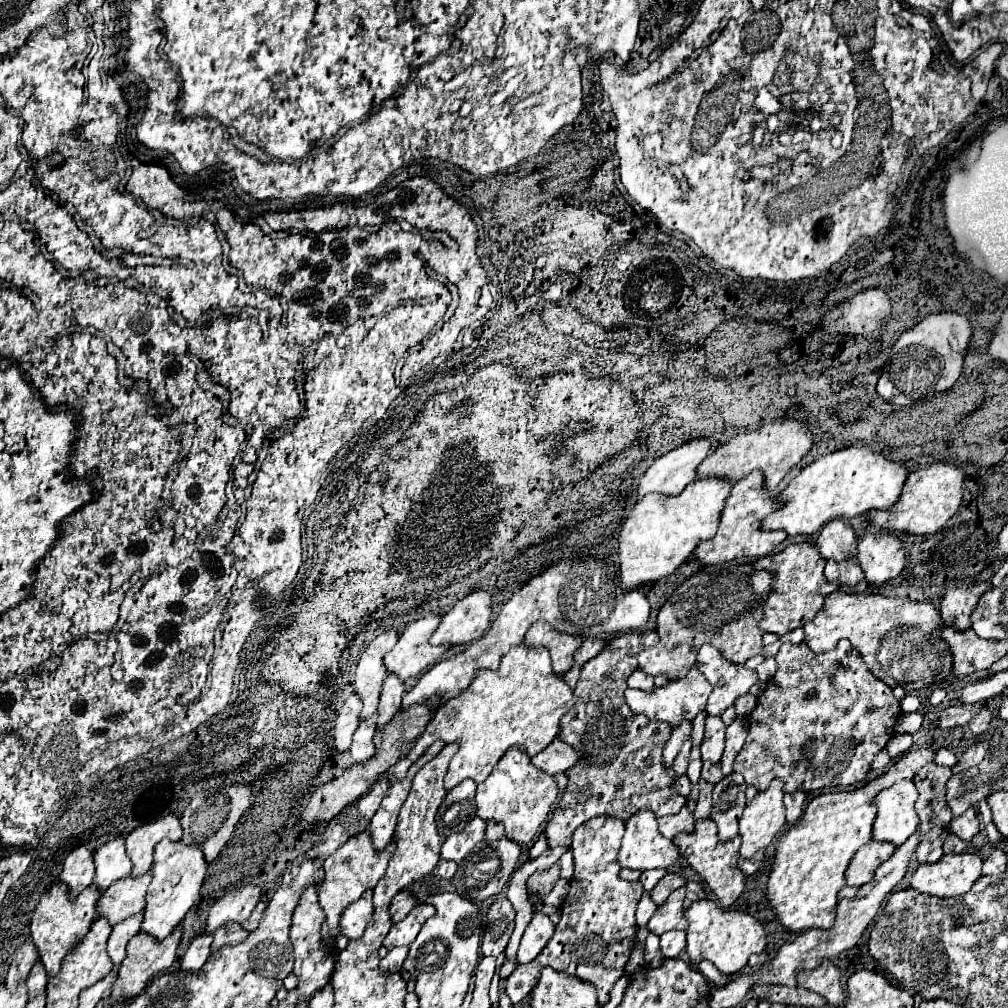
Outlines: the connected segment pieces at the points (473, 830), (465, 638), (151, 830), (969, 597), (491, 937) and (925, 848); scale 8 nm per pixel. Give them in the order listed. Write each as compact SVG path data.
M476 816L473 818L473 822L469 822L469 838L471 840L481 840L483 832L485 832L485 822Z
M477 590L459 600L443 618L439 628L431 634L431 644L469 646L481 638L491 620L491 594Z
M165 816L159 818L155 822L149 824L141 824L137 826L125 840L125 848L127 848L127 856L133 862L133 870L131 876L143 876L149 868L151 868L151 854L153 854L153 846L163 840L169 838L171 842L179 842L181 840L181 824L177 820L177 816Z
M955 582L943 594L941 602L941 618L953 618L953 628L967 632L971 628L971 612L983 592L991 588L989 582Z
M499 894L487 912L487 932L481 942L483 956L497 958L505 952L509 936L513 932L515 910L505 894Z
M929 762L927 766L923 766L913 782L919 790L919 798L917 798L917 814L921 818L919 824L919 846L915 850L915 858L919 864L923 862L937 862L943 856L943 842L945 838L951 834L949 830L949 822L951 822L951 812L945 804L945 784L951 778L951 768L949 766L939 766L935 762Z

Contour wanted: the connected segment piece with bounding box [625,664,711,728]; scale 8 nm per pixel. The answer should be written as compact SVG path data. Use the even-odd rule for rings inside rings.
M693 664L693 668L687 672L687 676L679 678L679 680L669 680L663 686L655 686L653 690L645 692L645 690L631 690L627 688L625 692L625 702L629 704L629 708L635 714L643 714L649 720L663 720L667 722L671 728L679 726L683 720L693 720L697 716L697 712L705 710L707 698L711 694L711 684L707 682L707 678L703 676L703 672L699 672L699 664Z

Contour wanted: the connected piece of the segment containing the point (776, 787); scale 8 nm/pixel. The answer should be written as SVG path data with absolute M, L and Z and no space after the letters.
M773 780L773 784L759 792L743 810L743 816L739 820L739 836L743 838L741 844L741 858L751 858L755 852L765 850L773 838L783 830L785 826L785 806L783 806L783 782Z

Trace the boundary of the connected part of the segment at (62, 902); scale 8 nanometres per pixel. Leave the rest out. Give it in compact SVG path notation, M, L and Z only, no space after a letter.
M55 884L51 890L47 890L41 896L37 908L33 910L29 928L31 928L31 940L39 952L39 960L43 962L47 976L55 976L59 972L63 956L85 936L91 922L97 918L95 904L97 904L99 896L101 896L101 892L97 892L97 888L93 888L93 886L89 886L79 894L79 898L69 902L65 884Z

